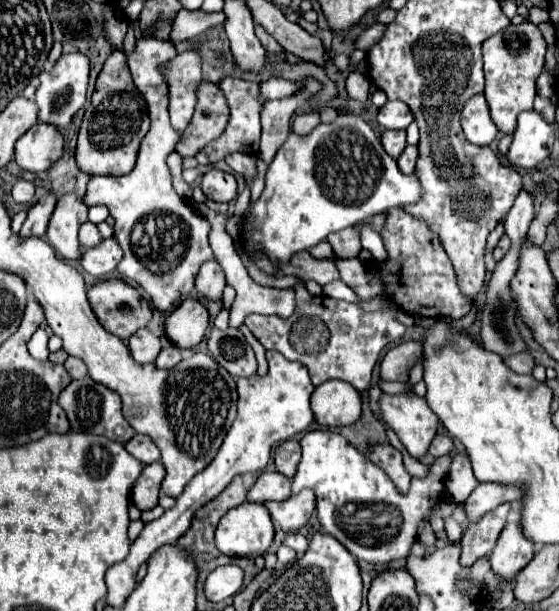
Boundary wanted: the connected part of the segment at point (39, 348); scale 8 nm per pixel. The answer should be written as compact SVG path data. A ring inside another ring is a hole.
M37 329L37 331L33 333L33 337L29 339L29 353L31 353L35 359L39 359L39 361L49 359L49 347L47 347L47 341L49 341L47 333L45 333L43 329Z

